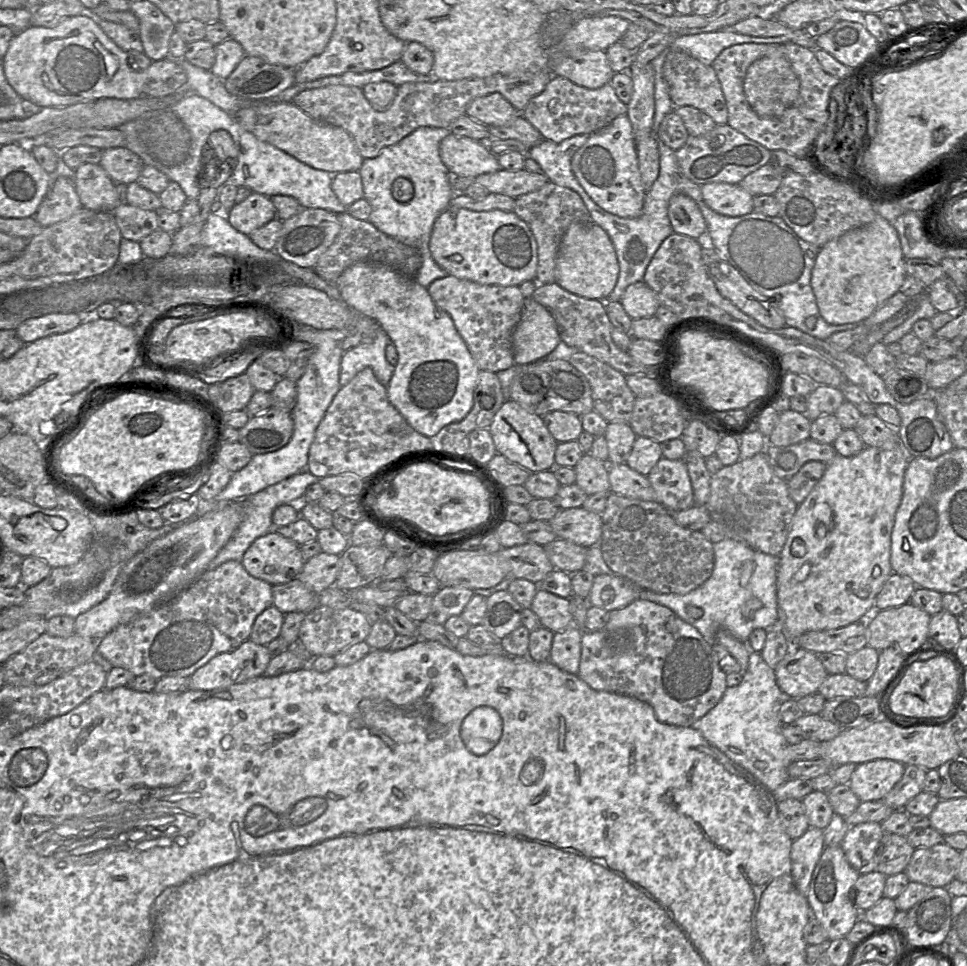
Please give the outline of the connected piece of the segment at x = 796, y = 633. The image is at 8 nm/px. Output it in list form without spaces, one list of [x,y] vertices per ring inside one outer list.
[[[901,444],[890,450],[865,447],[850,457],[836,454],[826,463],[822,478],[798,505],[777,569],[780,629],[791,642],[808,631],[837,629],[864,620],[865,613],[875,605],[876,596],[893,573],[891,535],[908,461]]]

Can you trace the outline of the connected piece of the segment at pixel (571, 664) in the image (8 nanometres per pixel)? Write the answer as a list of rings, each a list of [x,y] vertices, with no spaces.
[[[574,625],[554,633],[549,661],[563,671],[578,675],[582,634]]]

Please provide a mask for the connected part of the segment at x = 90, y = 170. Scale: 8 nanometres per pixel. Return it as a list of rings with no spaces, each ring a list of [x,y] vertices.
[[[84,163],[76,168],[74,186],[83,208],[113,212],[119,205],[115,182],[100,164]]]

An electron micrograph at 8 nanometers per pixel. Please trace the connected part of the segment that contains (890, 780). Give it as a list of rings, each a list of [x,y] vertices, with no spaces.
[[[891,759],[858,764],[849,784],[861,802],[882,800],[902,778],[905,765]]]

